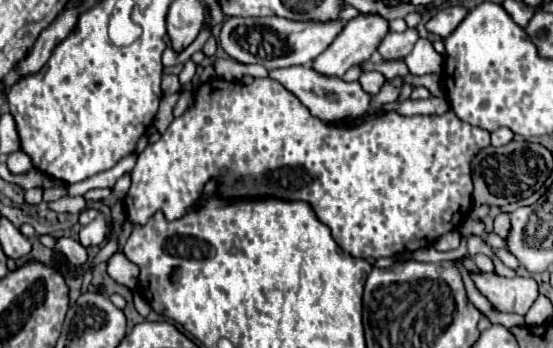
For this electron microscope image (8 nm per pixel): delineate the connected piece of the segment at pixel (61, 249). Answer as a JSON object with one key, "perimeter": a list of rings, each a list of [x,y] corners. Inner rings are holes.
{"perimeter":[[[59,237],[59,239],[55,241],[55,249],[53,249],[53,251],[65,255],[71,265],[81,265],[81,263],[87,261],[87,251],[85,251],[85,247],[83,247],[79,241],[71,239],[71,237]]]}

